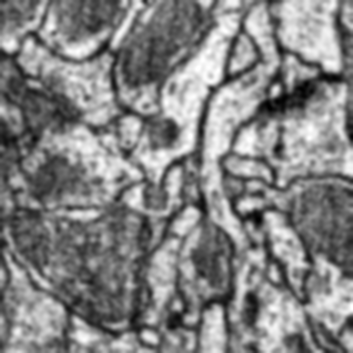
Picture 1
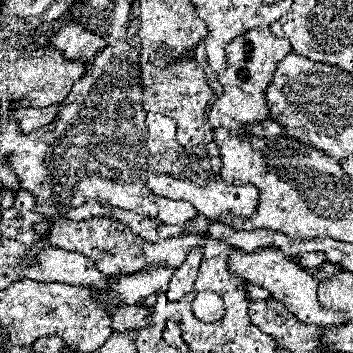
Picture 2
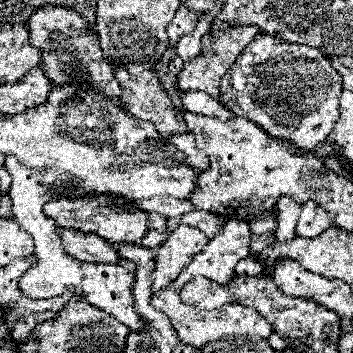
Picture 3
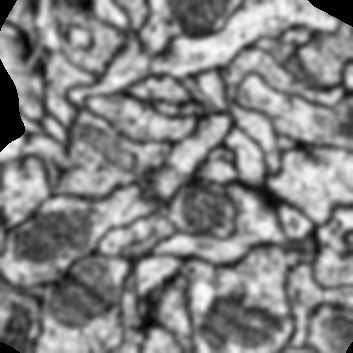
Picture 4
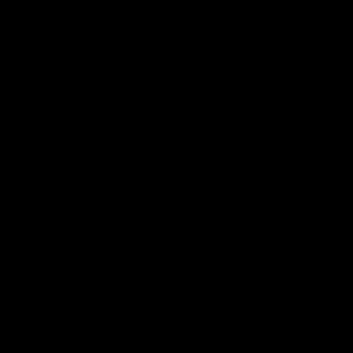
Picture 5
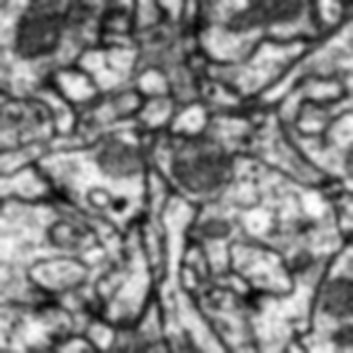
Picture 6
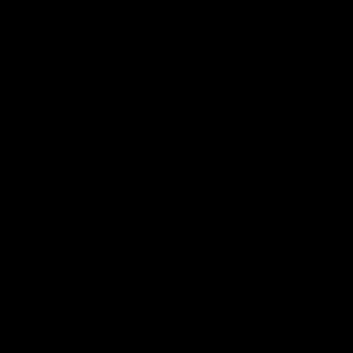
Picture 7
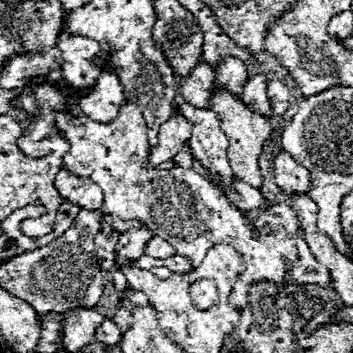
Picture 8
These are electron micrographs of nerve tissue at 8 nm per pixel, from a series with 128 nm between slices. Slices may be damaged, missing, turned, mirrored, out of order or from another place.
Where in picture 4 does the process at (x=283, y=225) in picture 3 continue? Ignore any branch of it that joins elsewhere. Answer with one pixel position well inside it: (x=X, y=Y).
(x=297, y=226)

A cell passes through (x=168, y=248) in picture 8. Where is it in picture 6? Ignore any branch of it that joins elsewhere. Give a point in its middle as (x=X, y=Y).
(x=152, y=246)

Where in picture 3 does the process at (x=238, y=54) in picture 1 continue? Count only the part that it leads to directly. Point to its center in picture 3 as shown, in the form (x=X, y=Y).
(x=314, y=221)

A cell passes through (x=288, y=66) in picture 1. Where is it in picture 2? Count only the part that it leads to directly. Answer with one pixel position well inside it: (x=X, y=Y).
(x=274, y=318)

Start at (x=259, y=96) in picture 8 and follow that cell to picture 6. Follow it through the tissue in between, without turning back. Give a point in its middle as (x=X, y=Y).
(x=153, y=81)

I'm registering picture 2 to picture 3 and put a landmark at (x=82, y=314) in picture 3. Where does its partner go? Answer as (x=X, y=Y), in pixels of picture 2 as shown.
(x=90, y=342)

